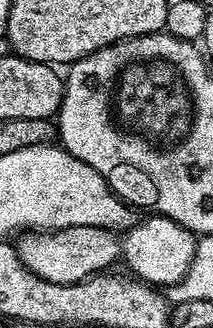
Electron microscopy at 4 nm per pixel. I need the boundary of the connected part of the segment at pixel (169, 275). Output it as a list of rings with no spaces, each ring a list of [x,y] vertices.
[[[150,214],[124,232],[125,240],[117,240],[118,232],[107,227],[75,225],[60,229],[29,229],[21,240],[16,240],[17,256],[43,281],[59,285],[78,283],[98,273],[105,273],[122,255],[136,278],[150,285],[172,285],[181,282],[189,271],[197,252],[197,239],[192,231],[171,221],[165,215]]]

